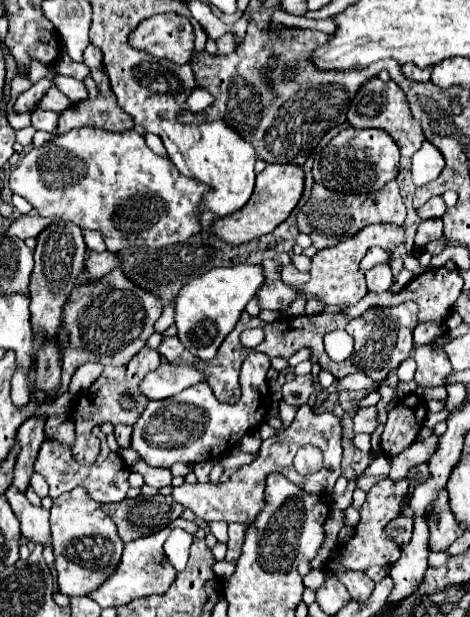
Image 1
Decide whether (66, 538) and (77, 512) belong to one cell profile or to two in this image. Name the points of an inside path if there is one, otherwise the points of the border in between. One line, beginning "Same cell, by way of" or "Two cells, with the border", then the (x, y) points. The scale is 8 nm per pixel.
Same cell, by way of (75, 525)

